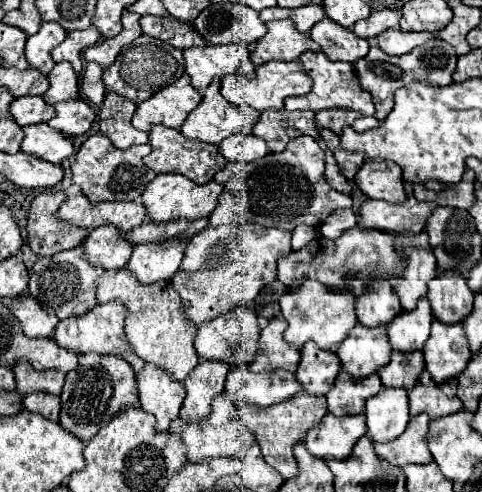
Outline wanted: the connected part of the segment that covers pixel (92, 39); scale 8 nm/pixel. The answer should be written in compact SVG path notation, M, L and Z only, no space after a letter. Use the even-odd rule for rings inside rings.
M93 26L79 30L79 32L69 32L67 38L59 46L55 46L55 50L51 52L53 60L55 62L67 60L67 62L71 62L75 72L81 72L83 70L83 50L93 46L99 38L101 38L101 34Z

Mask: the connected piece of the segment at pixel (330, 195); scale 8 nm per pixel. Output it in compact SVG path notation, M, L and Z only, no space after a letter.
M299 136L283 152L267 154L255 162L227 162L215 174L215 180L223 184L223 192L209 216L209 224L221 226L251 220L283 230L293 230L299 224L321 226L335 208L351 206L351 198L333 190L325 176L321 182L319 174L325 174L325 152L311 136Z

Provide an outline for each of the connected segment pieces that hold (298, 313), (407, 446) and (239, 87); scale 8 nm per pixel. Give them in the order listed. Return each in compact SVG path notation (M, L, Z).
M303 282L295 292L287 292L279 298L281 314L287 320L285 338L293 346L303 346L307 340L313 340L323 350L335 350L339 342L347 336L347 330L355 326L355 296L349 292L333 292L321 282Z
M417 414L411 416L405 432L395 438L393 442L379 444L375 442L375 454L393 466L407 466L407 464L425 464L431 462L431 452L427 448L427 428L429 428L429 416Z
M271 60L267 64L261 64L257 68L257 76L255 78L245 78L245 76L237 76L237 74L229 74L223 78L221 82L221 94L235 104L247 104L257 108L259 112L269 110L269 108L283 108L283 100L289 96L303 96L311 90L311 78L305 74L303 66L299 66L299 62L281 62L281 60Z

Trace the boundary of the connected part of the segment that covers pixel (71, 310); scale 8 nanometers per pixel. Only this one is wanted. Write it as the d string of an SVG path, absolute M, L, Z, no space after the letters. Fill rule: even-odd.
M77 246L67 252L59 252L55 256L39 258L31 270L29 278L29 294L47 308L53 308L59 320L81 316L95 308L95 290L97 278L103 274L103 268L93 266L89 260L83 258L83 246Z

